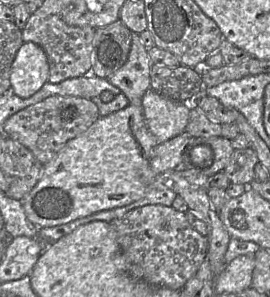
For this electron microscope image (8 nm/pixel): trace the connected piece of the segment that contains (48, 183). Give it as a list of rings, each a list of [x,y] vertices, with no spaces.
[[[132,33],[131,49],[126,63],[108,78],[129,100],[128,105],[105,117],[100,117],[86,131],[73,138],[43,165],[43,172],[31,191],[21,200],[27,218],[38,228],[52,227],[86,217],[88,215],[127,205],[153,189],[157,184],[165,185],[166,175],[156,174],[149,163],[149,153],[156,145],[149,131],[142,110],[142,99],[150,89],[151,61],[148,49],[143,45],[140,34]]]

